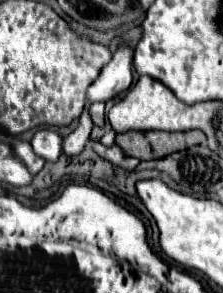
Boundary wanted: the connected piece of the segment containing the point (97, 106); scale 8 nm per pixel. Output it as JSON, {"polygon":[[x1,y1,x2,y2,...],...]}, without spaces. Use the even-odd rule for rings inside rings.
{"polygon":[[97,102,91,105,89,109,90,116,95,126,103,127,105,124,105,103]]}

